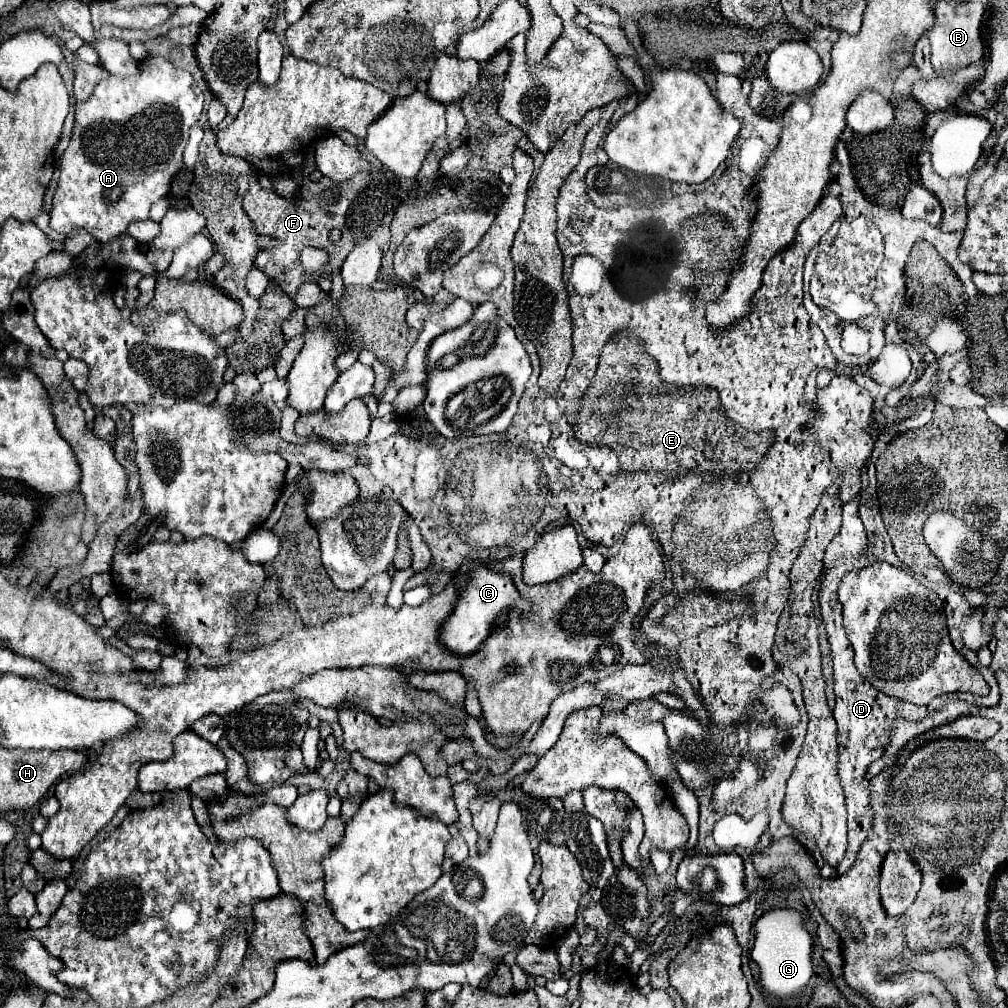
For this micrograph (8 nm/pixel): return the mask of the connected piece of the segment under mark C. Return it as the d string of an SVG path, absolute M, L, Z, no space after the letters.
M476 568L474 572L470 572L468 584L458 594L458 600L454 604L452 614L444 620L438 640L450 652L454 652L458 656L470 656L490 636L492 624L496 622L496 618L502 612L508 612L512 608L518 608L522 614L530 614L530 610L532 610L532 604L528 600L522 600L520 592L516 590L512 576L492 572L488 568Z

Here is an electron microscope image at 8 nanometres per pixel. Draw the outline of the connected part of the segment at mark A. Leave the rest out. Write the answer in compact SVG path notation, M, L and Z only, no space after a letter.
M148 58L148 60L144 60L138 66L138 72L134 76L128 76L128 78L108 76L108 78L100 80L96 84L92 96L86 102L78 102L76 104L76 122L74 122L72 138L70 138L70 144L64 150L62 158L60 158L60 178L58 178L58 186L56 186L56 192L54 192L54 204L52 204L52 210L50 210L50 228L56 230L56 232L60 232L60 234L64 234L64 236L68 236L74 230L88 230L98 242L104 244L104 242L110 242L112 238L124 234L128 230L130 222L134 222L134 220L146 220L148 212L150 212L150 206L169 194L174 174L184 166L182 152L184 152L184 146L188 142L188 130L200 118L202 108L204 108L204 94L198 88L198 84L194 82L192 74L186 72L186 70L176 68L166 58Z

